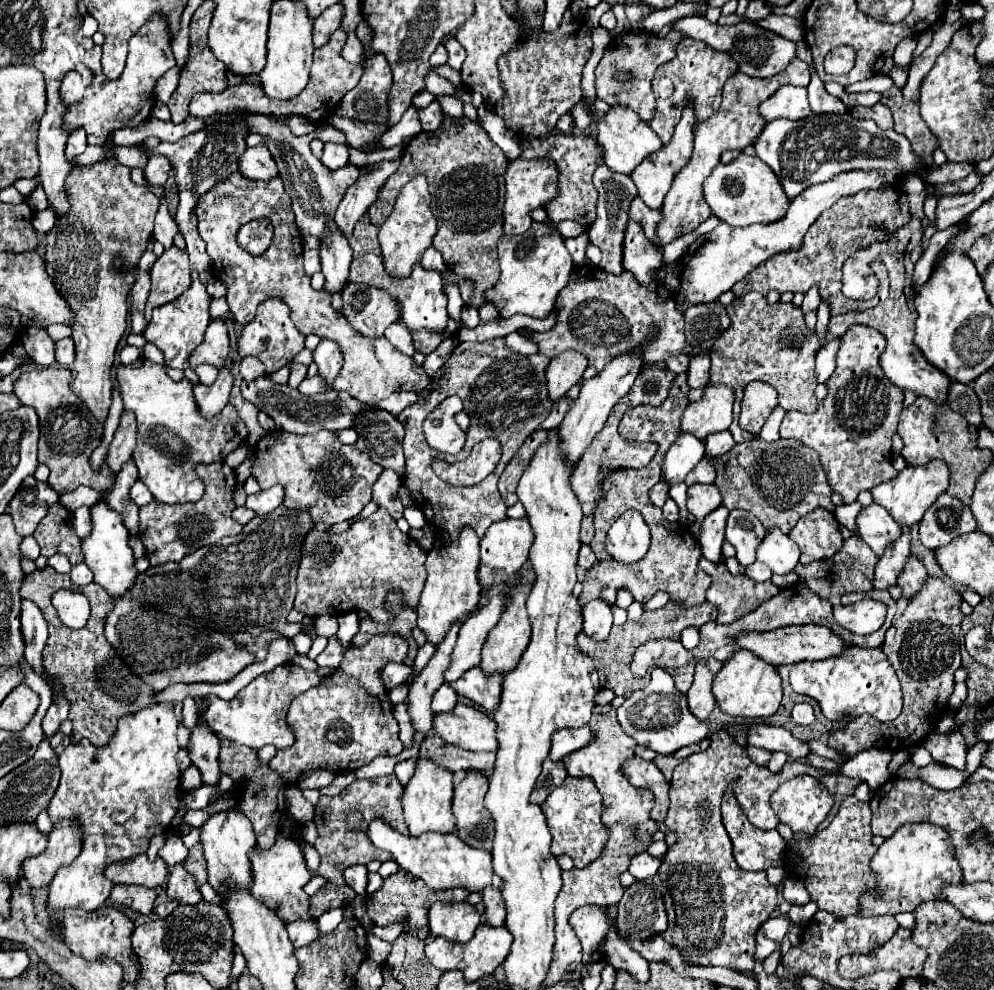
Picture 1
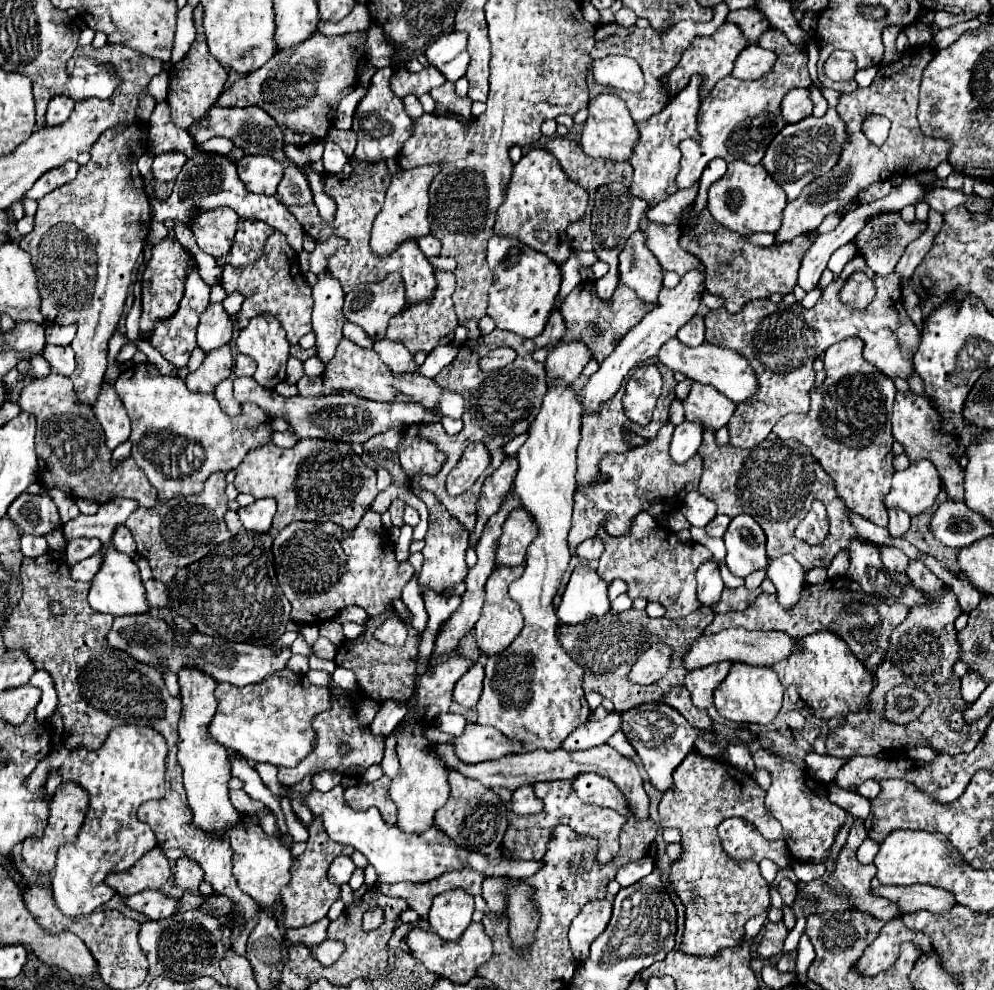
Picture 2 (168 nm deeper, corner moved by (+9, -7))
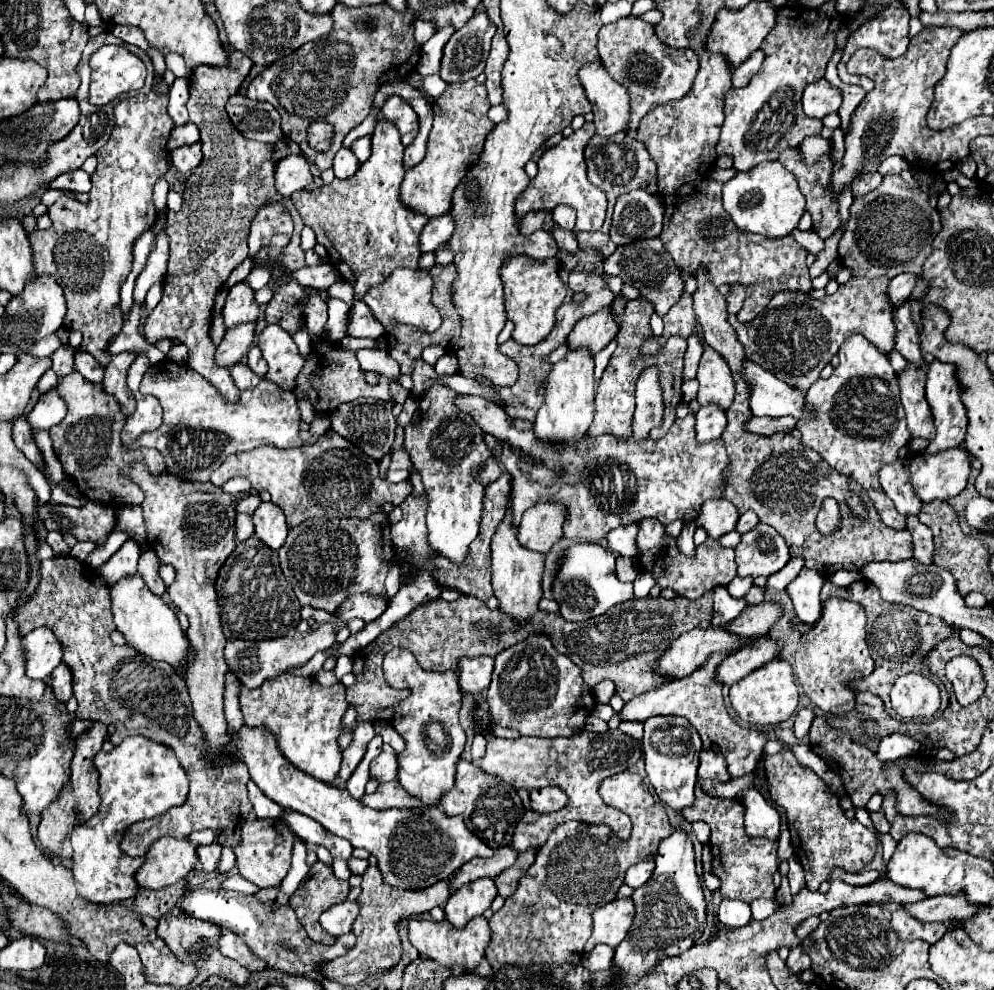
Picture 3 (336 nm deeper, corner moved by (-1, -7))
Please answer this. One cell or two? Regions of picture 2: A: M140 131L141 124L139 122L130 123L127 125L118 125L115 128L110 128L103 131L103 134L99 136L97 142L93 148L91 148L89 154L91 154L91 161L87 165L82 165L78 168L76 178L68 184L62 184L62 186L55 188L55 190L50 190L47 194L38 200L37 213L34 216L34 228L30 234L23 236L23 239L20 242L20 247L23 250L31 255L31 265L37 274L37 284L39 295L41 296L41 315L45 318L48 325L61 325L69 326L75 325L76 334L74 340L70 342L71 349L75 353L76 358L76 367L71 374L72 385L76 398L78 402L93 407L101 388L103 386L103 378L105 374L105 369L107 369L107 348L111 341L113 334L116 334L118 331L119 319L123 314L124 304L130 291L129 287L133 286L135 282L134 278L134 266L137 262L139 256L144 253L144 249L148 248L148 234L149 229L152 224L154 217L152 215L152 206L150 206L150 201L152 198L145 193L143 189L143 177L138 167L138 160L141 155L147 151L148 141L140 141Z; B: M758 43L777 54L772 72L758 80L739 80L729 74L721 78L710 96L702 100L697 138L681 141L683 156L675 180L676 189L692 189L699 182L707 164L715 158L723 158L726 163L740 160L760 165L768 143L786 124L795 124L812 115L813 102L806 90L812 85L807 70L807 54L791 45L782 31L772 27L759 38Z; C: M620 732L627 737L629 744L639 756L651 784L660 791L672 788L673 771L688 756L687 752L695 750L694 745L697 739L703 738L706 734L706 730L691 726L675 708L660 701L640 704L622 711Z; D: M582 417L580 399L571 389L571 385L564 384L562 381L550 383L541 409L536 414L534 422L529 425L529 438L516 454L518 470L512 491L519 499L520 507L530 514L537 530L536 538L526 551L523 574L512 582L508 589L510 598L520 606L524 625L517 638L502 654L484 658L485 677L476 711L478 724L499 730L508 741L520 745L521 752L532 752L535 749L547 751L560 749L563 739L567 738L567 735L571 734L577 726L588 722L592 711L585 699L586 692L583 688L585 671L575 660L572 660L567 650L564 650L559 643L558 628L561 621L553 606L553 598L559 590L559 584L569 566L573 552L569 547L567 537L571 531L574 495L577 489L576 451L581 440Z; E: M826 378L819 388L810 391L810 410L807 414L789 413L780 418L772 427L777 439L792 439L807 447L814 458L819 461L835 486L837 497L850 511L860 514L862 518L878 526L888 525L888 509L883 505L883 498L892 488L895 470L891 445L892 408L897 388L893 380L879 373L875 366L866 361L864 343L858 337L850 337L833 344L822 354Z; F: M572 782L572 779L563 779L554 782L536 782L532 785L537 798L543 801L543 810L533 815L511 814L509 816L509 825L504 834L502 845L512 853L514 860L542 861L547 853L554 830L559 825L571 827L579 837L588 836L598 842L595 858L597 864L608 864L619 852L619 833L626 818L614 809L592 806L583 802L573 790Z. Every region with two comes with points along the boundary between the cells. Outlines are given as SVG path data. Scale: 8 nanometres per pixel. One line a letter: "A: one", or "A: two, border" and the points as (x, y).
A: one
B: two, border (805, 89), (803, 87), (794, 87), (779, 103), (779, 114), (786, 123)
C: one
D: one
E: one
F: one

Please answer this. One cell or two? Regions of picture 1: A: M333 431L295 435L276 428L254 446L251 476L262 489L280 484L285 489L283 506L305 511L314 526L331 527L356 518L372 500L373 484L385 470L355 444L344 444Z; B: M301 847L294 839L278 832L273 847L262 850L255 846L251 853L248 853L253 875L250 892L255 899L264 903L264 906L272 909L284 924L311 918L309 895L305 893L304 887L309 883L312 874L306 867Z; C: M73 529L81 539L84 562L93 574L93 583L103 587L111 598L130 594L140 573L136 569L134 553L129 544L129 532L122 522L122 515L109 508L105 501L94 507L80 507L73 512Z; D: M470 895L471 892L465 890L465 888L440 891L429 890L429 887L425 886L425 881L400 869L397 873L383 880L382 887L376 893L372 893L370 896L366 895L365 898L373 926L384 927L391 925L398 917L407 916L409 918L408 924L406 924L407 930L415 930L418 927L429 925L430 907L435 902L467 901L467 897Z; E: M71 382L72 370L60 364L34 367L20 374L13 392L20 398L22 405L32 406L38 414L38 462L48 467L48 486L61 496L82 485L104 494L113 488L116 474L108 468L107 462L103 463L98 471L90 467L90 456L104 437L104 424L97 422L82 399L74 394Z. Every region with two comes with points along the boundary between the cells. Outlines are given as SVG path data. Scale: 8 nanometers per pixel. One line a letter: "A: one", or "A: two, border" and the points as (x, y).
A: one
B: one
C: two, border (90, 508), (90, 523), (92, 527), (81, 540)
D: one
E: one

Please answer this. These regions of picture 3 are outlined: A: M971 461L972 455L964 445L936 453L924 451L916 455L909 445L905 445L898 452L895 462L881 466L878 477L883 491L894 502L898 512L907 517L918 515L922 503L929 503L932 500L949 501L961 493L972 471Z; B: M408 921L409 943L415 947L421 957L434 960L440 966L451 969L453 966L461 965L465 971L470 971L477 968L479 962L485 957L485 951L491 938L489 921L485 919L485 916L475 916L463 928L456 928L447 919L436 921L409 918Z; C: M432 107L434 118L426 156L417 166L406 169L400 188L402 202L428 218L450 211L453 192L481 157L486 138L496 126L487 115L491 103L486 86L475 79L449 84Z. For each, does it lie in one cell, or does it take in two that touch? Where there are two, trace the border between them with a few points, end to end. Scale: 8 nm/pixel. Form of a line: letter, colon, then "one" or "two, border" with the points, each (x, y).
A: two, border (914, 454), (908, 462), (909, 474), (912, 488), (922, 502)
B: one
C: one

